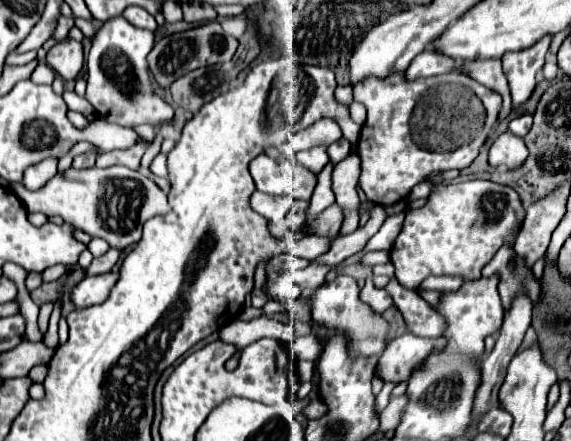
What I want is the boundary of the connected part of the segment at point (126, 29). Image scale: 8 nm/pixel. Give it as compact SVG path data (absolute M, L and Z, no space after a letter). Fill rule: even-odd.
M124 17L108 19L92 37L92 47L86 57L88 85L84 99L94 107L96 117L122 127L162 125L172 121L174 109L154 93L148 75L148 53L154 47L154 33L130 25Z

